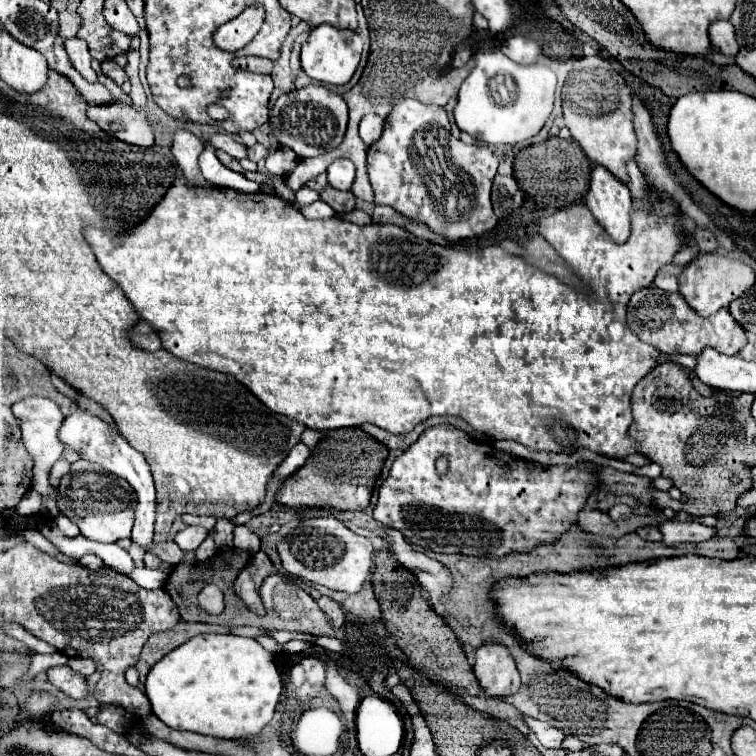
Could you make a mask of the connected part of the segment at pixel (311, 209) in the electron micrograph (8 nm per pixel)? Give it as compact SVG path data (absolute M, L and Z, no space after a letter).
M322 200L312 202L312 204L308 204L308 206L300 206L298 202L294 202L292 206L294 206L302 216L306 216L306 218L332 218L332 216L334 216L334 210L332 210L326 202L322 202Z

